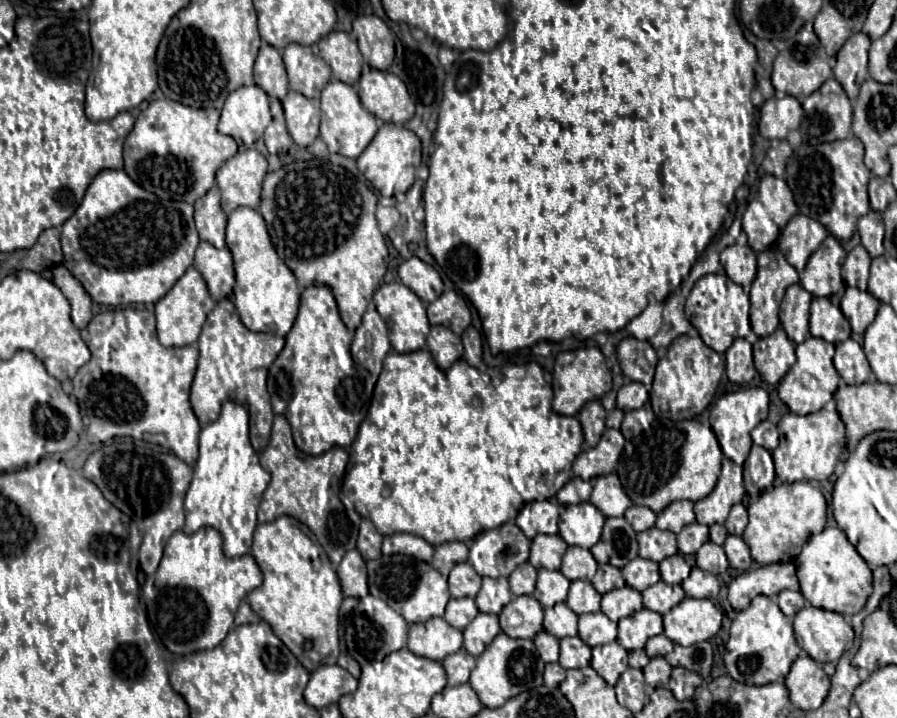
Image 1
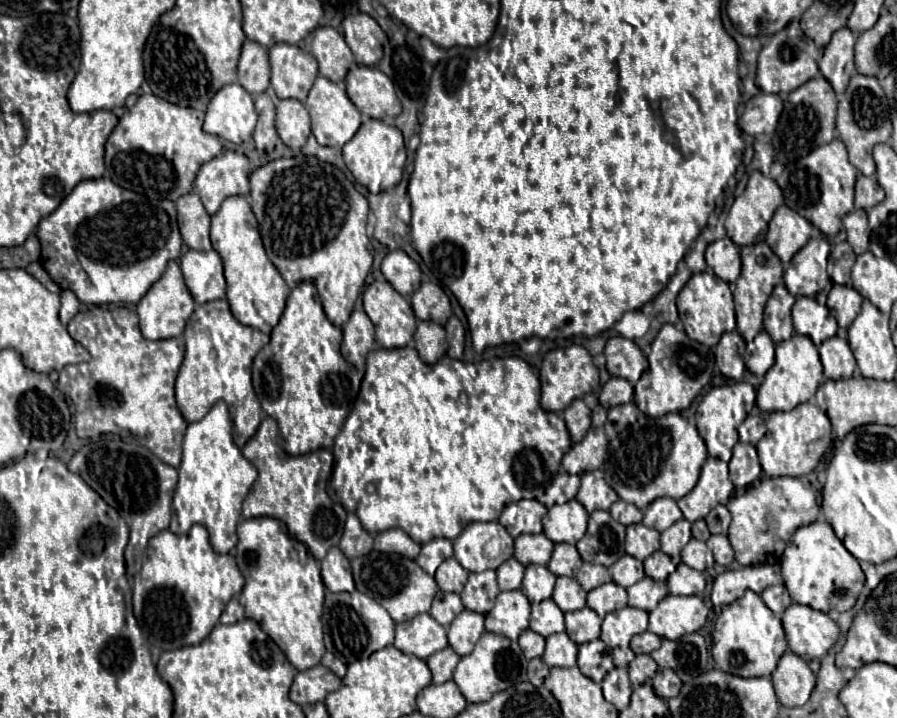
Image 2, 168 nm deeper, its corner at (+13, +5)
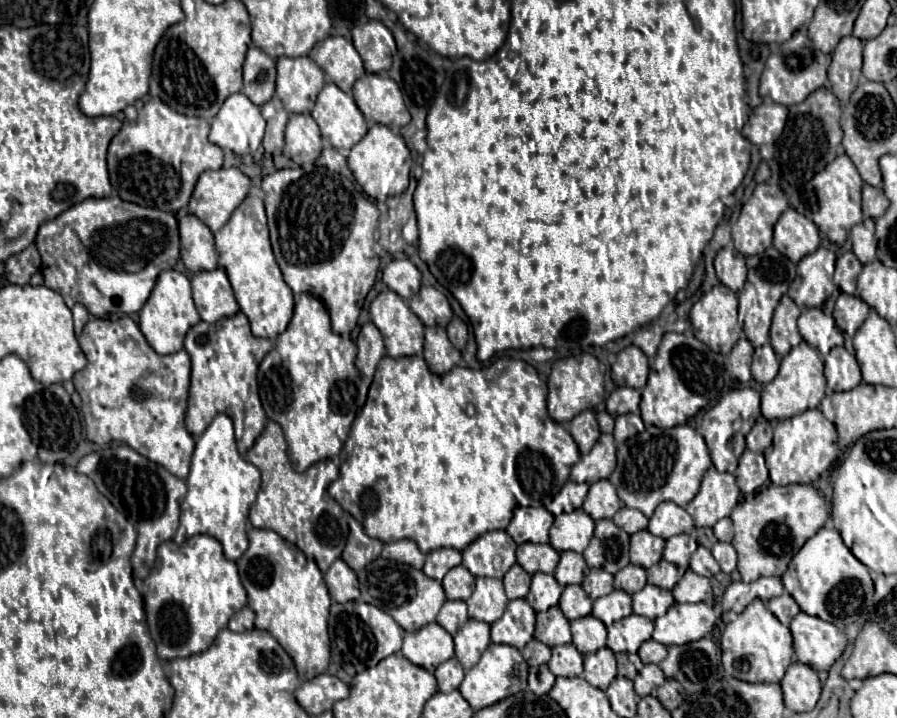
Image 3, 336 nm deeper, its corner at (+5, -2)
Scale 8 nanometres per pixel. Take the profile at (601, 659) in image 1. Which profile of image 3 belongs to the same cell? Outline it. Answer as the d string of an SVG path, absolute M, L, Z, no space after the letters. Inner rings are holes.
M601 648L593 654L587 654L585 656L585 680L599 688L599 690L605 690L611 680L615 678L617 674L617 662L615 662L615 654L609 650L609 648Z

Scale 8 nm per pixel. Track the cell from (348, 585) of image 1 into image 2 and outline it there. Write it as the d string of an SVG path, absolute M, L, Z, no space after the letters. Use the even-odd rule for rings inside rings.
M331 547L327 557L321 561L321 577L323 577L325 587L333 593L355 591L349 559L339 547Z

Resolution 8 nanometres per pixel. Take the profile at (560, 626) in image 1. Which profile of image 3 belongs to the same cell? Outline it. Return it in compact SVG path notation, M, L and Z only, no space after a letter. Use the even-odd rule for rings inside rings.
M555 606L547 612L537 614L537 626L535 626L535 638L541 640L547 646L559 646L571 642L571 630L569 620L563 616L563 612Z

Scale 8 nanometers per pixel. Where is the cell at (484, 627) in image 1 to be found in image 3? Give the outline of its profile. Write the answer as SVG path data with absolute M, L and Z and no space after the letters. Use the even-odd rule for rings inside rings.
M467 620L463 628L453 636L455 642L455 656L463 664L465 670L473 668L483 650L489 646L489 624L479 622L479 620Z

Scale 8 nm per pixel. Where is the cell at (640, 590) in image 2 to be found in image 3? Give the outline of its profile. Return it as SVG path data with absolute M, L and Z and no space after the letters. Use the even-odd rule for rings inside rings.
M647 584L643 590L633 594L633 612L639 616L645 616L649 620L655 620L655 618L663 616L673 602L675 600L669 590L661 590L657 586Z

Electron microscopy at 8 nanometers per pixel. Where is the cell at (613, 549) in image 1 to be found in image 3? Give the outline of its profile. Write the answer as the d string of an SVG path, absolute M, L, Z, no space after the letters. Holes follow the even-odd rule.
M599 520L583 558L589 568L605 568L611 574L617 574L629 564L629 534L611 520Z

